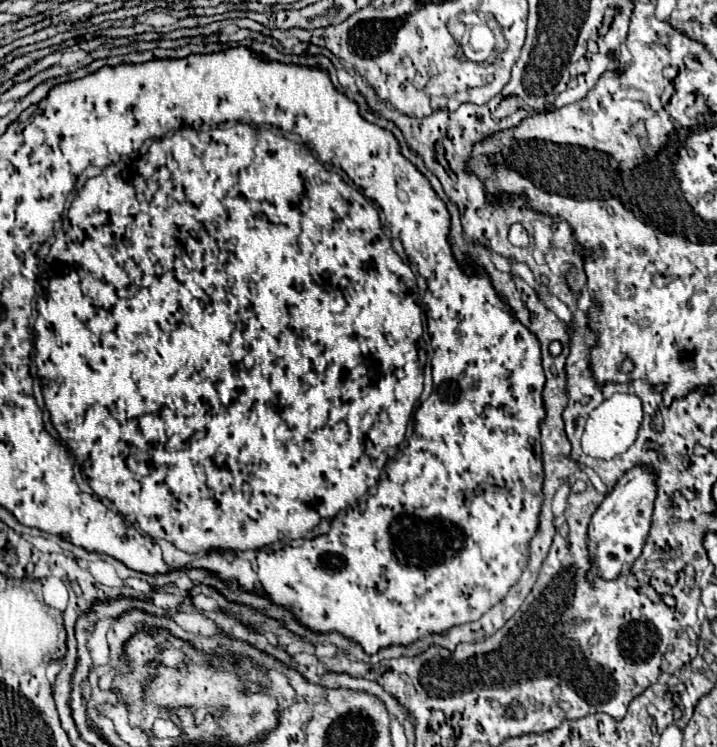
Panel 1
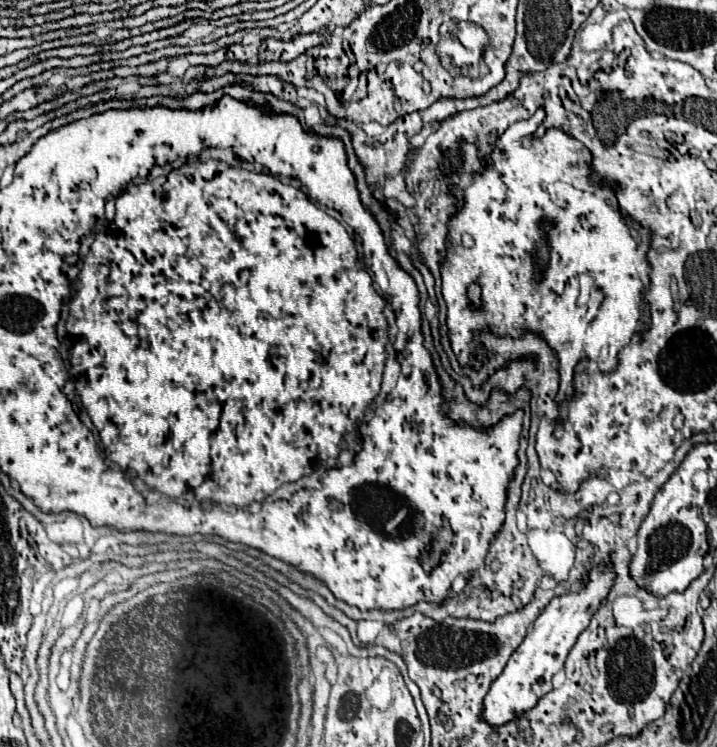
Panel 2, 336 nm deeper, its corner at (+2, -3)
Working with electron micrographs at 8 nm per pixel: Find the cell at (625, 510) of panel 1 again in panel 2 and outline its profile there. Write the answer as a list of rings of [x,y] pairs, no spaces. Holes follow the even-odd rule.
[[[598,566],[590,572],[588,582],[580,586],[578,592],[568,592],[556,596],[538,620],[528,630],[522,644],[510,656],[502,674],[492,682],[482,708],[482,720],[492,728],[500,728],[510,720],[522,716],[526,710],[532,710],[538,700],[552,690],[552,676],[564,668],[564,660],[574,646],[578,634],[590,624],[592,614],[598,610],[602,600],[608,596],[608,590],[614,582],[614,574],[610,566]]]

